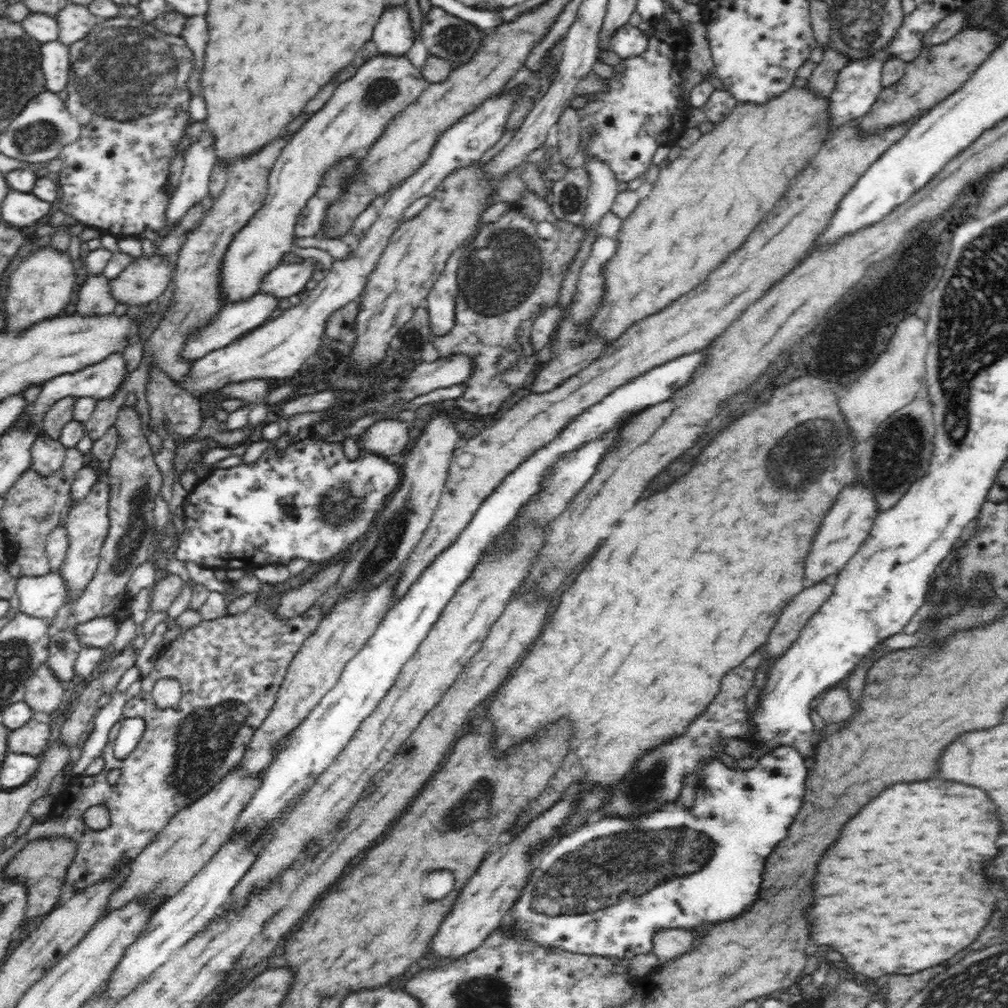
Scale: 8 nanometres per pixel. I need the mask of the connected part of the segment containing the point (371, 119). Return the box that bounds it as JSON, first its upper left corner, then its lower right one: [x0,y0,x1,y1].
[221,56,429,303]

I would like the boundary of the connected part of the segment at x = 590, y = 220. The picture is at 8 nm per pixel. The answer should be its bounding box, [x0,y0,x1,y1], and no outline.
[578,159,622,232]

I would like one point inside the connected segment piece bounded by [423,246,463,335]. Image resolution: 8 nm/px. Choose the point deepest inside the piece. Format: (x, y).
(440, 303)

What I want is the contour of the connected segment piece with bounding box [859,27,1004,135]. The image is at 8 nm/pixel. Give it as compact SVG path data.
M966 28L948 42L925 45L916 60L908 63L905 73L892 86L882 88L877 101L860 118L860 135L871 135L892 124L904 123L928 111L937 102L956 92L969 76L1003 43L998 33L989 28Z

